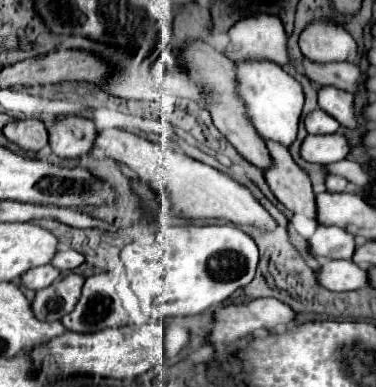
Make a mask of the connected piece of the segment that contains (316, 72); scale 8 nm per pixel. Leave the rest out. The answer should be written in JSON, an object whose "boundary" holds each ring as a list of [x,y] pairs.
{"boundary":[[[301,59],[303,75],[313,85],[333,85],[339,89],[345,89],[349,93],[355,93],[355,83],[359,79],[359,69],[353,63],[347,61],[333,61],[333,63],[317,63],[309,59]]]}

